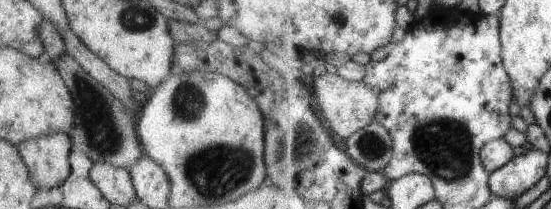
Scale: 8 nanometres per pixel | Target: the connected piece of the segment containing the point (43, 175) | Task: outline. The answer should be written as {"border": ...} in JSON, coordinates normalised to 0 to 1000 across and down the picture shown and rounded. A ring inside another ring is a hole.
{"border":[[[103,627],[45,665],[29,703],[64,900],[109,895],[125,842],[123,746],[129,679],[123,641]]]}

